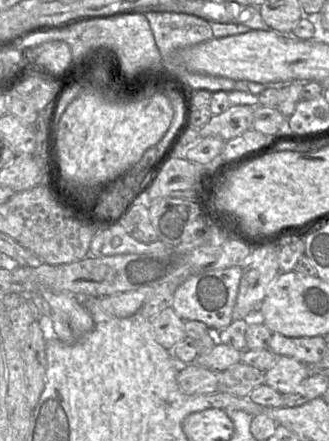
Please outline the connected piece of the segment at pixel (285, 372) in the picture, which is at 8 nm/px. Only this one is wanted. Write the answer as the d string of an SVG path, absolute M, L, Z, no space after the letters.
M279 356L276 364L265 372L265 385L280 394L297 391L297 387L309 376L309 367L295 359Z

